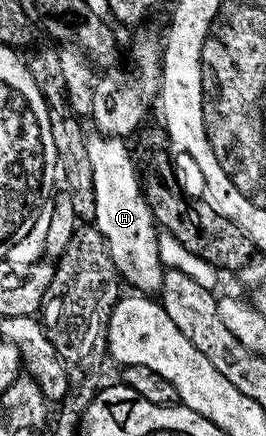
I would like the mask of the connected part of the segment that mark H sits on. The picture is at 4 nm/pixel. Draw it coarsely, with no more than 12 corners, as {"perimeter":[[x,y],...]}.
{"perimeter":[[88,134],[93,225],[139,293],[163,283],[128,144]]}

